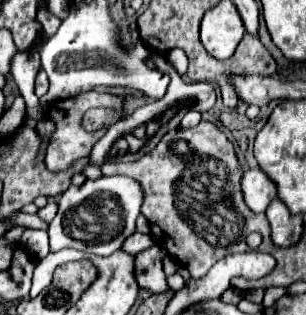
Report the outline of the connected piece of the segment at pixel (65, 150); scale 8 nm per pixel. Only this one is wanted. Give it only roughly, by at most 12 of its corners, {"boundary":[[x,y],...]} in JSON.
{"boundary":[[86,92],[48,106],[56,122],[46,168],[68,170],[106,130],[86,132],[88,108],[122,110],[112,94]]}

